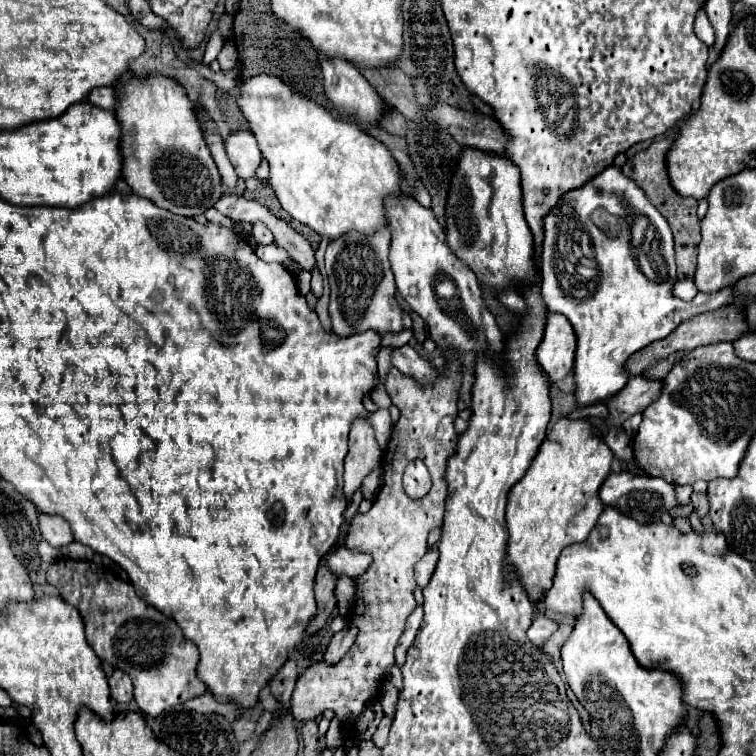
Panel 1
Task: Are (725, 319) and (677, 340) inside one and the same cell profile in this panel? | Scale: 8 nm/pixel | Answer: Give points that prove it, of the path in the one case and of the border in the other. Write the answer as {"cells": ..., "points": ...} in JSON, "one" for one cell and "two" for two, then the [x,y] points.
{"cells":"one","points":[[706,326]]}

